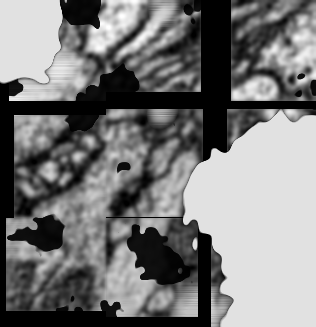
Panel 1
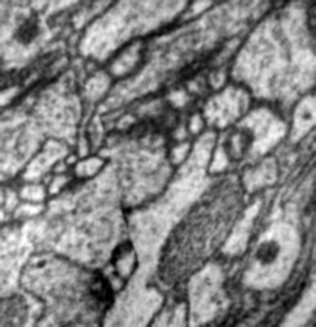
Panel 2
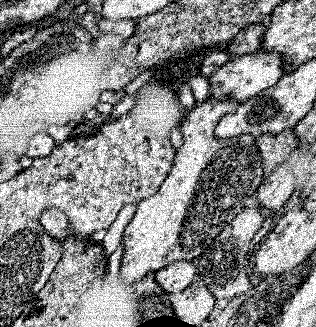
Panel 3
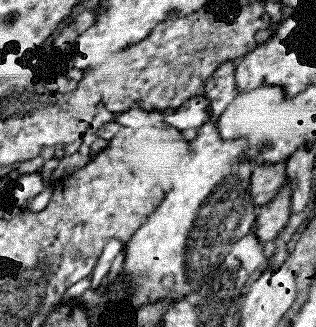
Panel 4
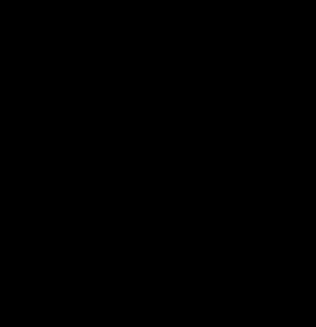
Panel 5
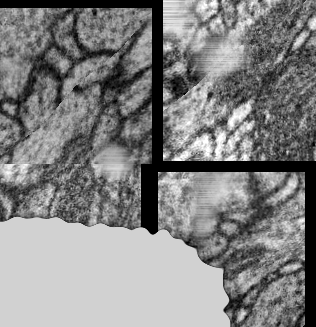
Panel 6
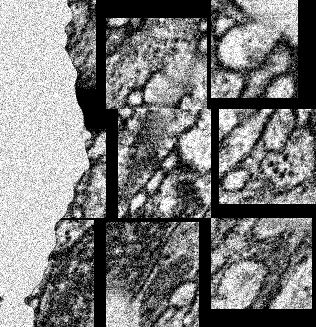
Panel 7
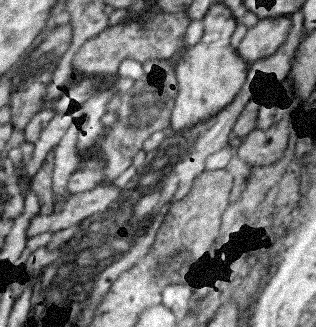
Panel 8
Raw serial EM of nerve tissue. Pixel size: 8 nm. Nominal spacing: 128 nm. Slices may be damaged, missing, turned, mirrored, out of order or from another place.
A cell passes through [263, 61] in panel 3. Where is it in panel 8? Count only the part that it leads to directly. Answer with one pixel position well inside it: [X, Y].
[262, 41]

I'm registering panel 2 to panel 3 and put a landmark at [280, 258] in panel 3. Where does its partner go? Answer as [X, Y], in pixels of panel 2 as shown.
[255, 286]

